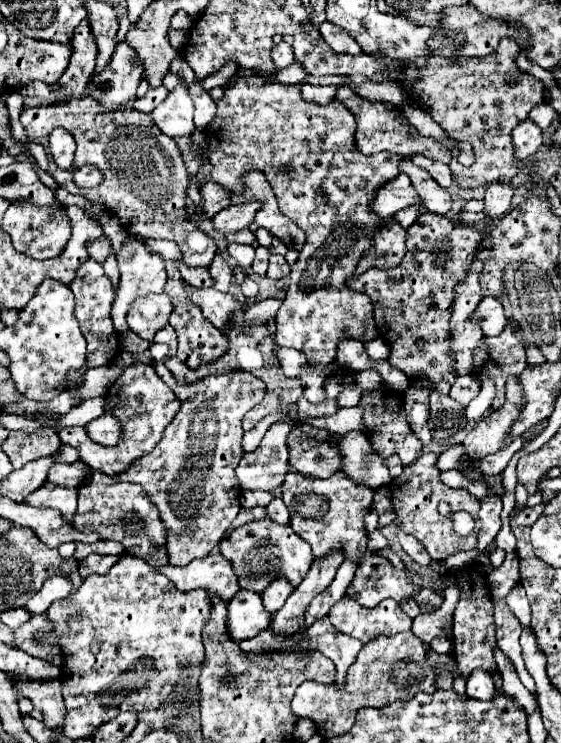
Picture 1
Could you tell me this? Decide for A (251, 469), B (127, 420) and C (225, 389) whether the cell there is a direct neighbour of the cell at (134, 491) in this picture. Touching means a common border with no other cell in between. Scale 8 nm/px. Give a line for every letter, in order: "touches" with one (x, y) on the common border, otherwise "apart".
A: apart
B: touches (102, 472)
C: touches (150, 499)

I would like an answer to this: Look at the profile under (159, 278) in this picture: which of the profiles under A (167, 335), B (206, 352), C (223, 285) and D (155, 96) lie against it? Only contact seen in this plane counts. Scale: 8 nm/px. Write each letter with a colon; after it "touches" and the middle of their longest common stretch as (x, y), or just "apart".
A: apart
B: touches (166, 275)
C: apart
D: apart

